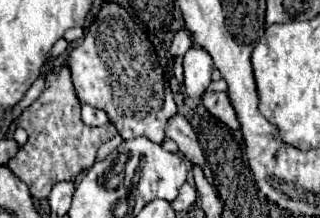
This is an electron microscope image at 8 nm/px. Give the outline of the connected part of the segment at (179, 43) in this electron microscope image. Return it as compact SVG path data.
M180 29L180 31L174 35L174 39L172 39L170 53L172 53L174 57L178 57L178 55L184 55L190 47L192 47L192 39L190 39L190 35L188 35L184 29Z

